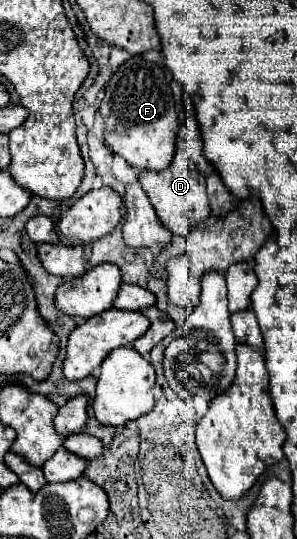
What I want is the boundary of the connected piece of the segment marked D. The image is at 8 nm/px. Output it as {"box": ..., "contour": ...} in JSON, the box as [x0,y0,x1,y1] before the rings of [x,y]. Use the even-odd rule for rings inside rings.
{"box":[138,132,210,236],"contour":[[[196,132],[194,136],[178,140],[174,160],[166,170],[140,172],[138,178],[140,178],[142,190],[146,192],[150,204],[154,206],[162,226],[168,228],[172,234],[188,236],[188,232],[194,226],[198,226],[204,218],[210,216],[208,194],[206,194],[206,170],[208,170],[208,162],[206,158],[202,158],[202,138],[200,138],[200,132]]]}

